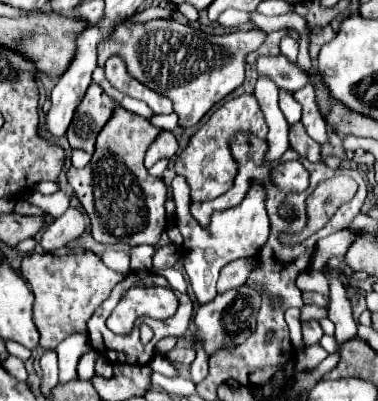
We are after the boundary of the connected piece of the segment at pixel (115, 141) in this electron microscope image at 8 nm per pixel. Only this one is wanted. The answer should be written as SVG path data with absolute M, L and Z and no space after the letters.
M116 109L96 139L90 165L82 169L68 167L68 183L90 217L90 235L98 243L128 243L136 247L144 243L156 245L160 241L166 229L166 183L162 177L152 177L144 167L144 153L158 133L160 131L140 115Z

